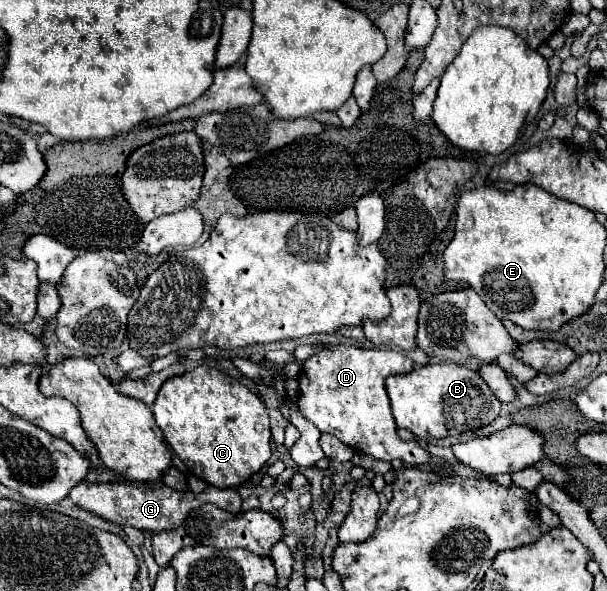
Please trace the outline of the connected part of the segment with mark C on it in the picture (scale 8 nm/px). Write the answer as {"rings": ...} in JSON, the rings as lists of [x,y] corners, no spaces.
{"rings":[[[207,364],[169,378],[157,394],[153,416],[171,450],[205,484],[235,488],[271,458],[269,418],[259,396]]]}

